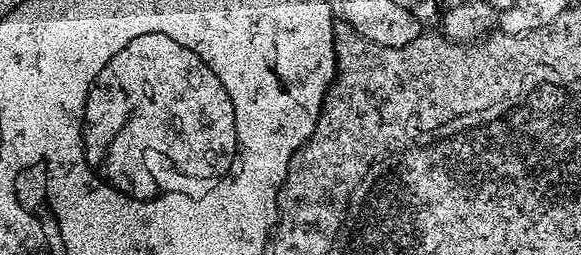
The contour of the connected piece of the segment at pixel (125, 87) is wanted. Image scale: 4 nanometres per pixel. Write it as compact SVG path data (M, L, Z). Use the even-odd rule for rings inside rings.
M143 33L143 37L135 37L99 73L93 82L93 88L85 102L85 117L81 129L81 139L85 142L85 160L89 167L114 189L133 199L151 199L158 193L172 193L174 195L200 195L202 191L210 191L221 178L229 172L233 158L237 155L237 134L235 133L235 109L231 105L231 97L227 97L227 89L219 82L219 77L211 73L211 69L191 49L183 49L179 41L171 41L171 37L163 37L163 33Z

